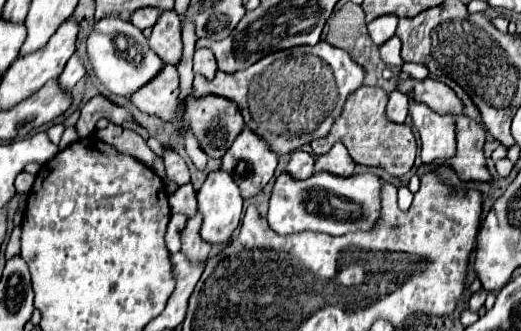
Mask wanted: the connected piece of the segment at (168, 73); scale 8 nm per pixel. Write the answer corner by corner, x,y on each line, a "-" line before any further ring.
164,64
160,70
160,76
156,80
150,80
140,88
140,92
134,92
130,96
130,102
146,112
160,116
168,122
176,116
176,100
178,100
178,72
174,64

